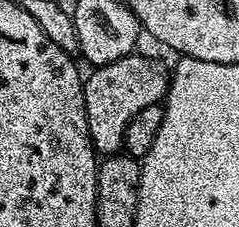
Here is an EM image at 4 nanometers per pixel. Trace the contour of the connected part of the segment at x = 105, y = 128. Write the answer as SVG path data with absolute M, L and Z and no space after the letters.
M134 53L102 67L92 68L84 80L85 112L94 151L102 156L116 155L124 148L129 122L147 105L161 103L169 89L170 76L153 59Z

